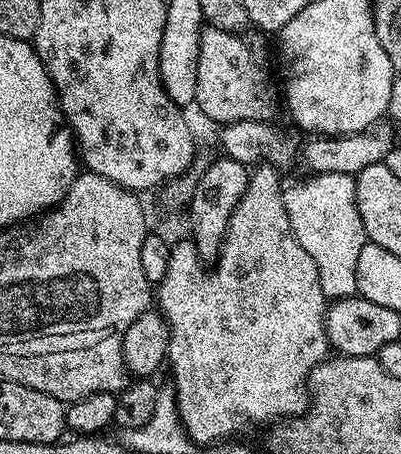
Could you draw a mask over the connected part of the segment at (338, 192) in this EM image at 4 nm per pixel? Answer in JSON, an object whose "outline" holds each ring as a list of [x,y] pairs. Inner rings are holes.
{"outline":[[[318,173],[306,176],[306,178],[306,181],[301,181],[298,185],[286,184],[283,189],[283,207],[287,207],[287,219],[291,219],[291,231],[295,235],[295,239],[299,239],[299,247],[303,247],[303,251],[307,251],[307,255],[311,255],[311,259],[315,259],[315,267],[319,269],[319,287],[323,287],[325,298],[352,297],[357,293],[355,266],[359,263],[359,251],[363,251],[363,247],[367,244],[363,219],[359,219],[359,207],[355,199],[355,183],[357,178],[352,173]]]}

